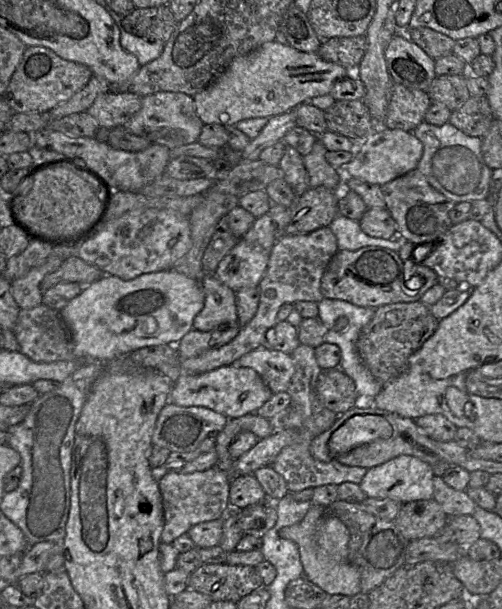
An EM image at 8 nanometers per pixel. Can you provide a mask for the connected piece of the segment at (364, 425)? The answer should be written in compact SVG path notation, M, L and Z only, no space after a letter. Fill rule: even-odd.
M355 416L332 435L329 451L333 456L338 456L376 439L388 438L392 433L391 425L381 416Z

